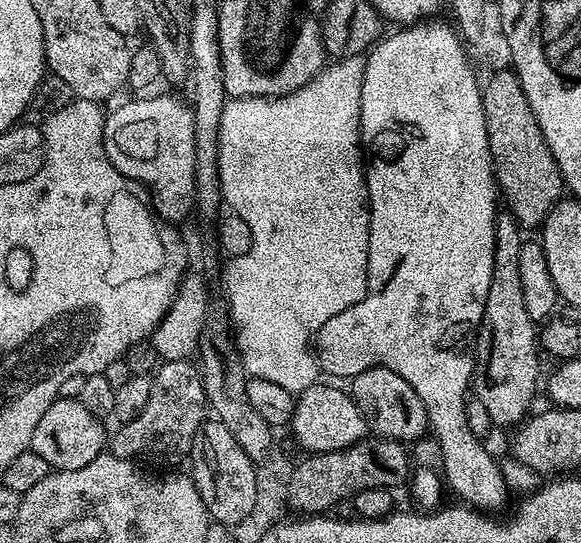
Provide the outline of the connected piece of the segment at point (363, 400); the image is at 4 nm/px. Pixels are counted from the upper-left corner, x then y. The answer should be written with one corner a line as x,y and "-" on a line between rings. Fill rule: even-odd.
372,367
363,373
353,376
351,394
357,407
365,414
368,430
382,439
393,439
404,445
411,444
421,434
426,434
429,426
427,409
423,409
423,401
419,401
419,393
399,377
399,373
391,373
386,367

